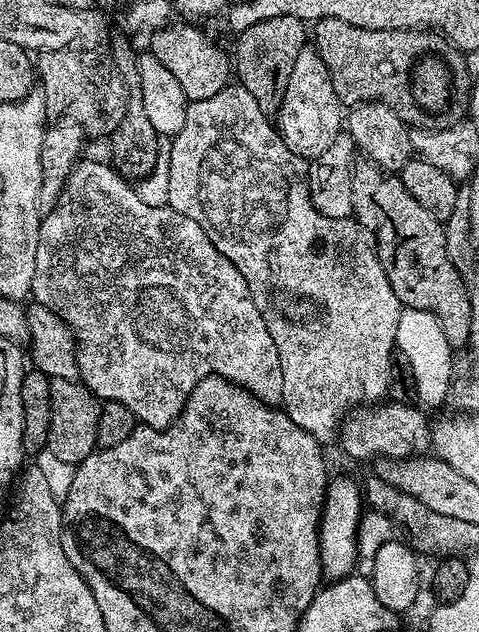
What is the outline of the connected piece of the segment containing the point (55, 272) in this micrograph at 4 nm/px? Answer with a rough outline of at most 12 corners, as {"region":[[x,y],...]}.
{"region":[[110,164],[39,222],[79,381],[167,429],[206,377],[272,407],[233,263]]}

